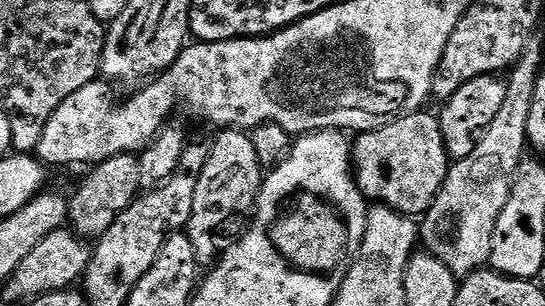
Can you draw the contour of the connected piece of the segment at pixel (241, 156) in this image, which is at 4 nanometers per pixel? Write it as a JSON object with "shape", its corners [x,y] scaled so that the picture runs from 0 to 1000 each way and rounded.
{"shape":[[[418,418],[400,438],[406,441],[398,467],[389,467],[380,549],[372,549],[365,575],[365,614],[358,614],[358,680],[350,680],[350,719],[343,742],[350,797],[358,797],[363,859],[369,863],[389,859],[400,840],[402,814],[391,794],[391,761],[433,699],[455,703],[470,676],[472,634],[483,592],[483,546],[475,510],[468,510],[462,448],[455,435]]]}

